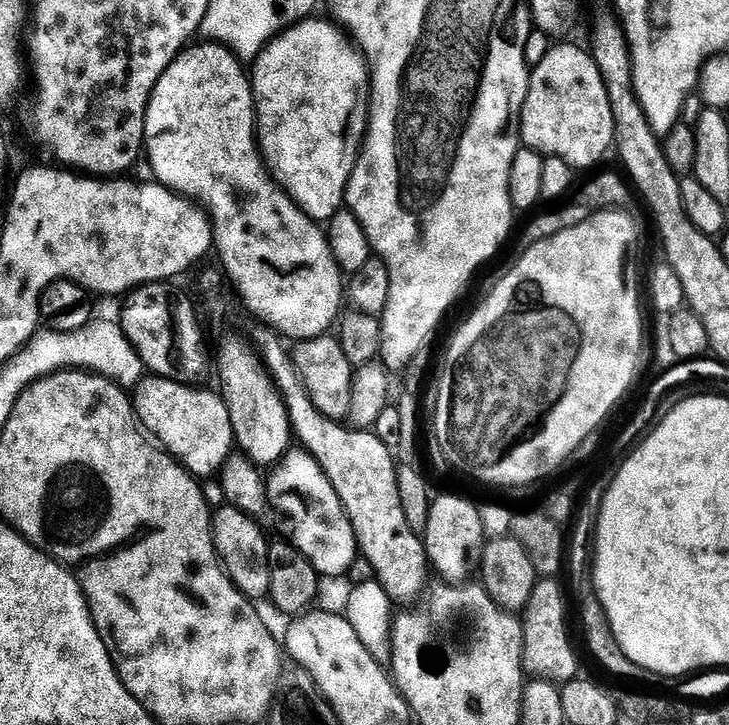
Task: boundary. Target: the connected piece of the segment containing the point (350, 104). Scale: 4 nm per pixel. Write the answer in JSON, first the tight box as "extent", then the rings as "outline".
{"extent":[250,18,370,222],"outline":[[[305,18],[285,28],[276,39],[267,44],[251,65],[250,79],[252,81],[252,97],[256,103],[256,138],[260,145],[260,154],[264,158],[264,165],[268,168],[272,179],[283,188],[284,193],[309,218],[317,222],[327,222],[332,219],[335,212],[339,212],[345,207],[344,195],[348,189],[348,180],[352,176],[357,158],[360,157],[360,150],[364,147],[364,137],[368,134],[370,100],[366,95],[366,89],[370,84],[370,69],[367,60],[364,59],[364,53],[331,19],[328,19],[329,21],[316,19]]]}

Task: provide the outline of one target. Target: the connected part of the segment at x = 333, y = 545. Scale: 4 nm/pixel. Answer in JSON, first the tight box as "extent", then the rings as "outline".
{"extent":[267,448,358,578],"outline":[[[303,448],[289,449],[267,477],[269,503],[290,516],[294,538],[292,544],[326,578],[329,572],[345,577],[358,556],[356,536],[350,515],[337,491],[323,473],[317,460]]]}

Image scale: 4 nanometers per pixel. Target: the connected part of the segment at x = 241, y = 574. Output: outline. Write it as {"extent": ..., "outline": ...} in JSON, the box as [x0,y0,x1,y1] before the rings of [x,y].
{"extent":[212,506,270,602],"outline":[[[231,506],[212,512],[212,537],[220,563],[232,580],[232,585],[253,602],[265,599],[270,590],[270,540],[264,537],[260,524],[257,517],[248,516]]]}

